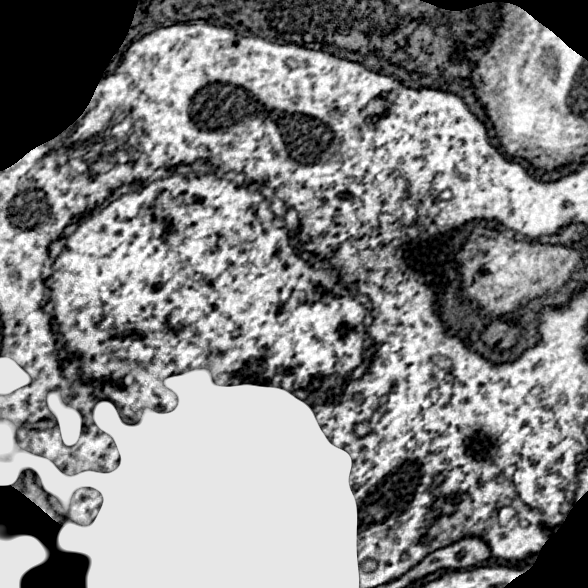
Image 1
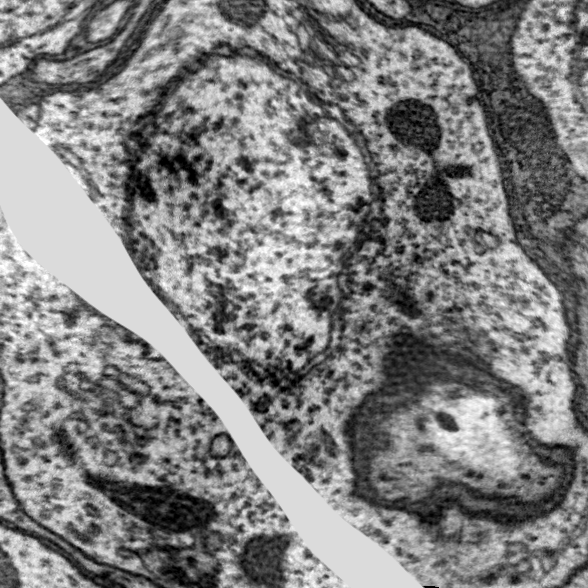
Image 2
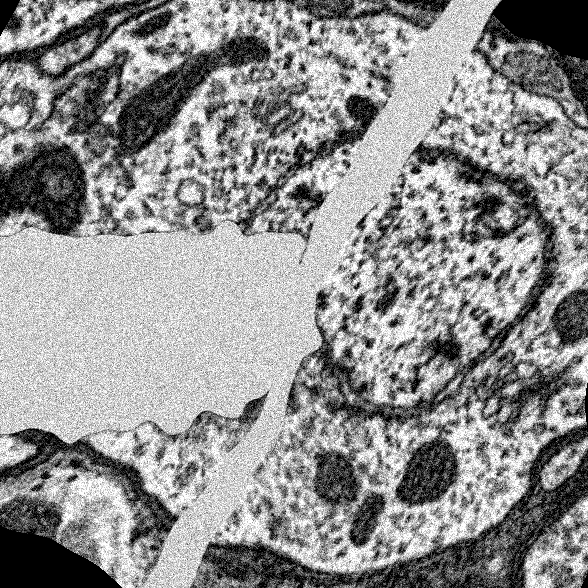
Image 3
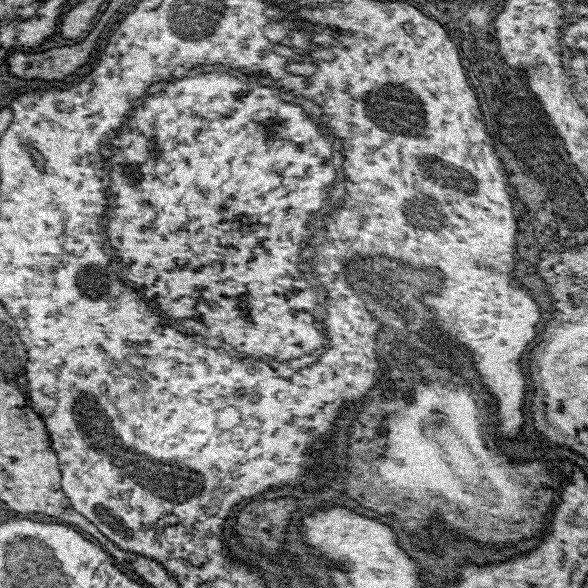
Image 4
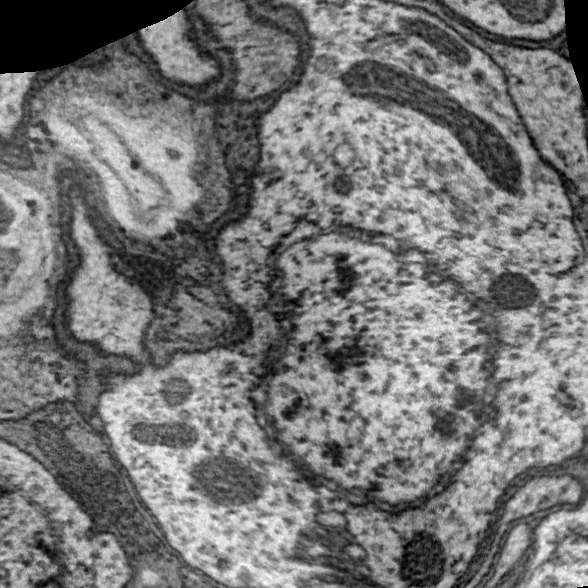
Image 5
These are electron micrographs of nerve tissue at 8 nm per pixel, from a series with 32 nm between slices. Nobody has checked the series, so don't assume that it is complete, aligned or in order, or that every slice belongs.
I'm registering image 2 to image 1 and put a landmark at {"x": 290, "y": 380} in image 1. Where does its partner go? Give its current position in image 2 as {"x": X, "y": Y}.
{"x": 245, "y": 335}

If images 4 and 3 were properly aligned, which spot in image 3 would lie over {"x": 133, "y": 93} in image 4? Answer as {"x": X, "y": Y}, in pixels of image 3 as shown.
{"x": 554, "y": 233}

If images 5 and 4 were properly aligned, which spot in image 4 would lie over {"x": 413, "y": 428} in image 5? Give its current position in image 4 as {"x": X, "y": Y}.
{"x": 183, "y": 149}

